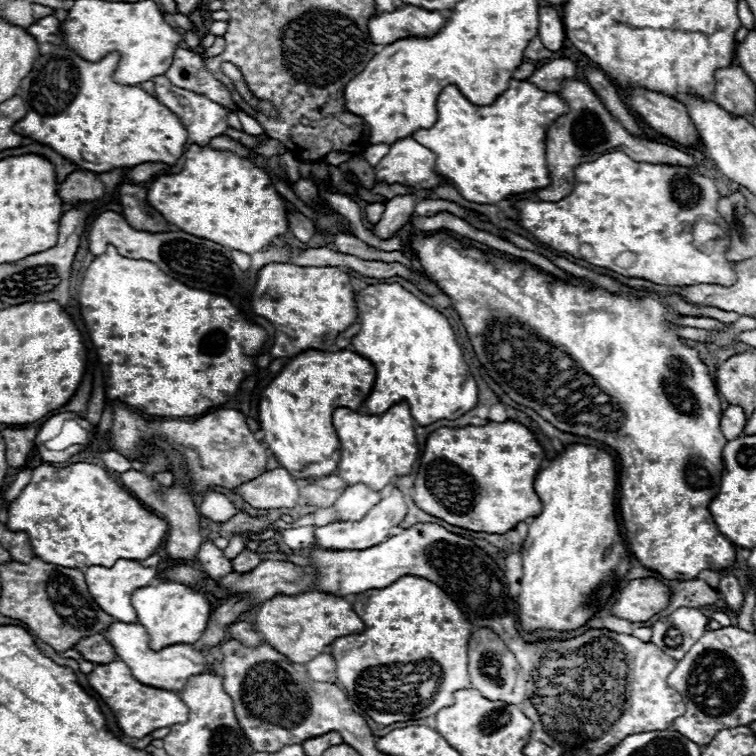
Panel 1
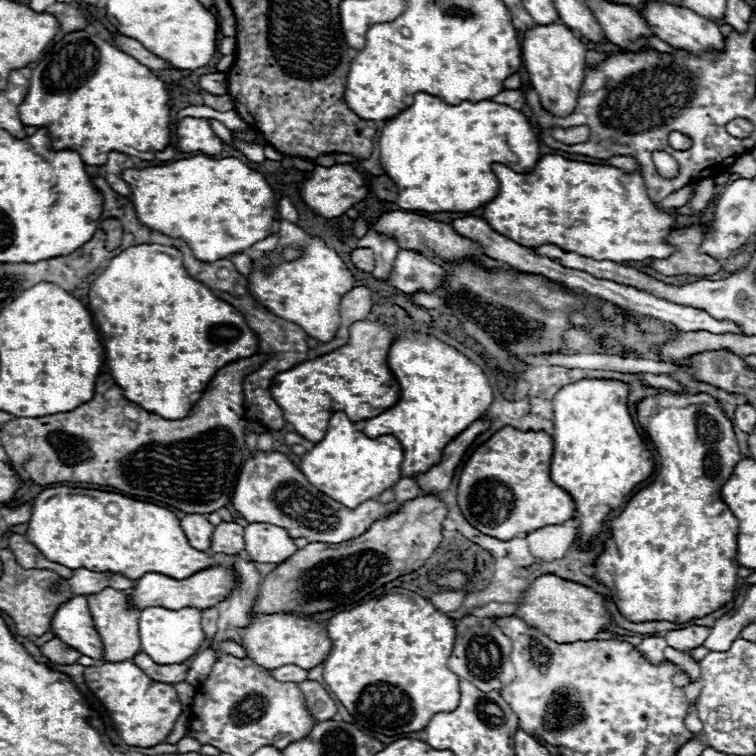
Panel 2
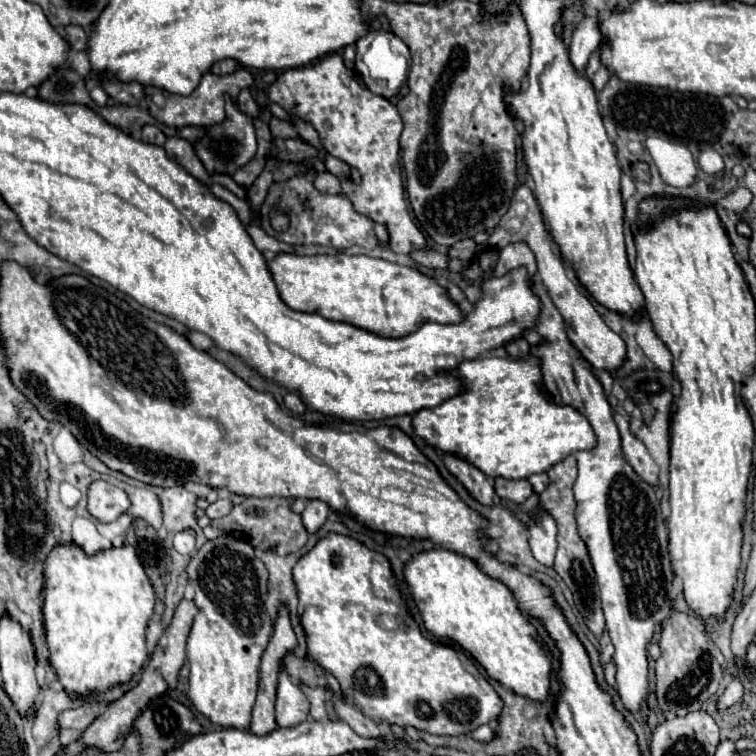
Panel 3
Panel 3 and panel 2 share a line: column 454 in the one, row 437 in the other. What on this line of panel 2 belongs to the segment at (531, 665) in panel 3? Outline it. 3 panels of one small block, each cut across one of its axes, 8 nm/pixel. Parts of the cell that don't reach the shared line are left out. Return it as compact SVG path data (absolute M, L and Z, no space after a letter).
M582 378L564 386L552 400L554 408L554 454L550 478L576 502L582 540L588 542L600 532L606 516L622 506L626 496L654 472L652 452L638 434L630 408L630 384L604 378Z

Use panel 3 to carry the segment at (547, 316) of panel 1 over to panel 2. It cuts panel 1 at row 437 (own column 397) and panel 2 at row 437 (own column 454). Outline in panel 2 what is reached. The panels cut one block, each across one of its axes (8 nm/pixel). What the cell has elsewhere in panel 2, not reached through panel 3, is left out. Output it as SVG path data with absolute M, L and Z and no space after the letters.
M658 390L656 396L646 398L638 404L638 422L640 426L648 432L650 440L654 442L656 450L658 450L658 470L656 470L656 480L646 486L644 490L636 492L626 508L622 510L622 514L610 520L610 540L614 544L604 544L600 556L594 562L594 580L604 584L610 590L610 600L616 604L618 612L630 620L630 622L674 622L674 624L682 624L694 618L702 618L718 608L722 608L724 604L728 604L734 598L734 590L736 590L736 582L738 582L738 562L736 562L736 538L738 538L738 520L736 516L730 512L730 508L722 502L720 498L720 488L726 484L726 480L732 476L734 466L742 460L736 436L734 436L734 428L732 422L726 418L722 406L708 394L672 394L672 392L664 392Z

